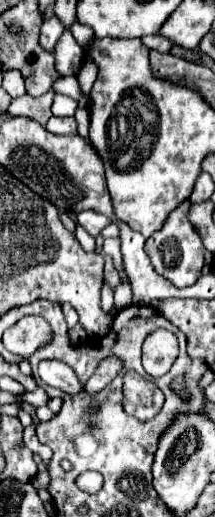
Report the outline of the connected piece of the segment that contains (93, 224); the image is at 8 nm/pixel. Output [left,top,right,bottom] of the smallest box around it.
[77,210,109,238]

